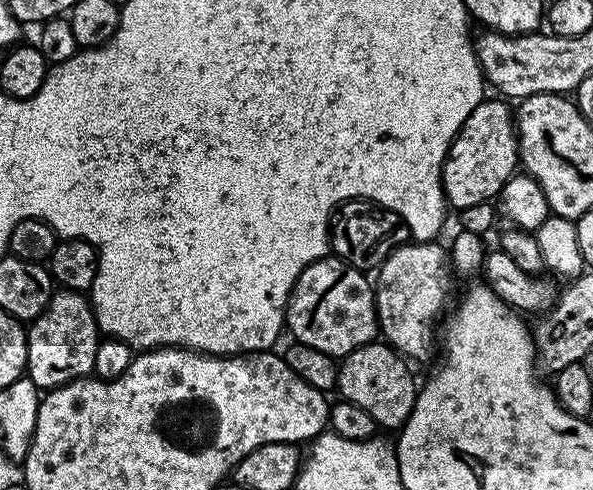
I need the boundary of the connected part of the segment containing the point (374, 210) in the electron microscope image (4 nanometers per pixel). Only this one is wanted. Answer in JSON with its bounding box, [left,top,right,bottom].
[329,198,409,274]

